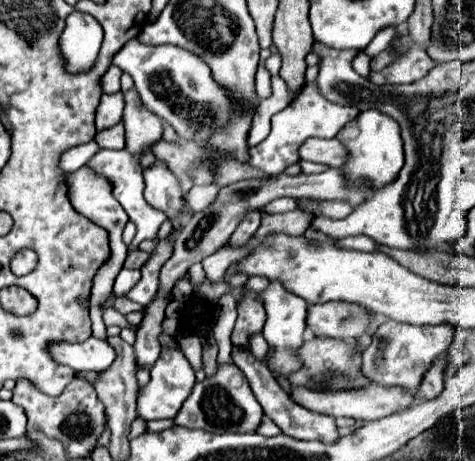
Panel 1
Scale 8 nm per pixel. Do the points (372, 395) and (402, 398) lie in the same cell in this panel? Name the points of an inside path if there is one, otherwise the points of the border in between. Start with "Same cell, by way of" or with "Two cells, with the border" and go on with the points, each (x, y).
Same cell, by way of (387, 398)

